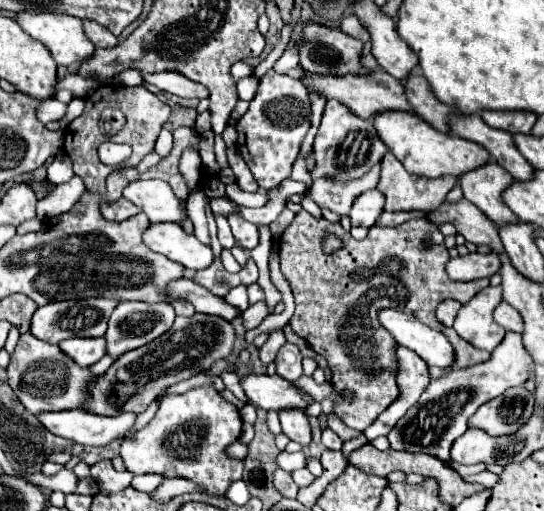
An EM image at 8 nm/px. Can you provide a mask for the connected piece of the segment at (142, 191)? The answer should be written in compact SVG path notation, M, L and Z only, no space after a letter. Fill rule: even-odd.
M134 180L124 188L124 198L146 212L150 222L182 224L182 218L188 220L186 202L178 202L164 180Z

